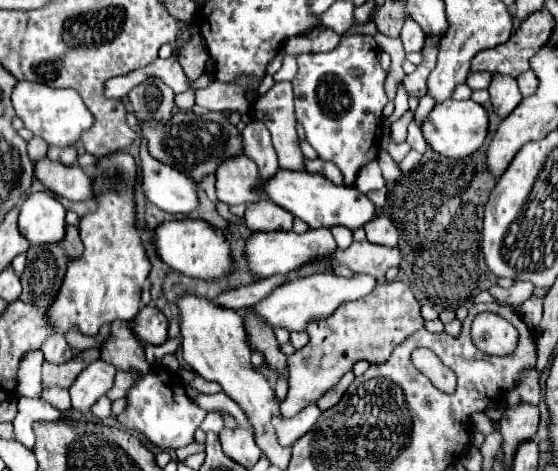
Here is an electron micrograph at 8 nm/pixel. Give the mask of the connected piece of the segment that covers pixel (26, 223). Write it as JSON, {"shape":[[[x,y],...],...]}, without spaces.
{"shape":[[[48,192],[30,194],[20,206],[18,230],[32,244],[52,244],[64,236],[64,206]]]}

